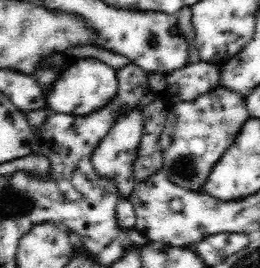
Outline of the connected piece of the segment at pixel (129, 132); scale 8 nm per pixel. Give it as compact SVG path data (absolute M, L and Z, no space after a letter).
M139 108L123 110L120 116L116 117L105 139L93 151L91 161L93 166L95 166L95 170L99 172L99 175L113 178L113 181L117 182L119 196L125 195L128 197L131 191L133 191L133 186L136 184L132 178L132 163L136 158L143 132L144 119L141 110Z

